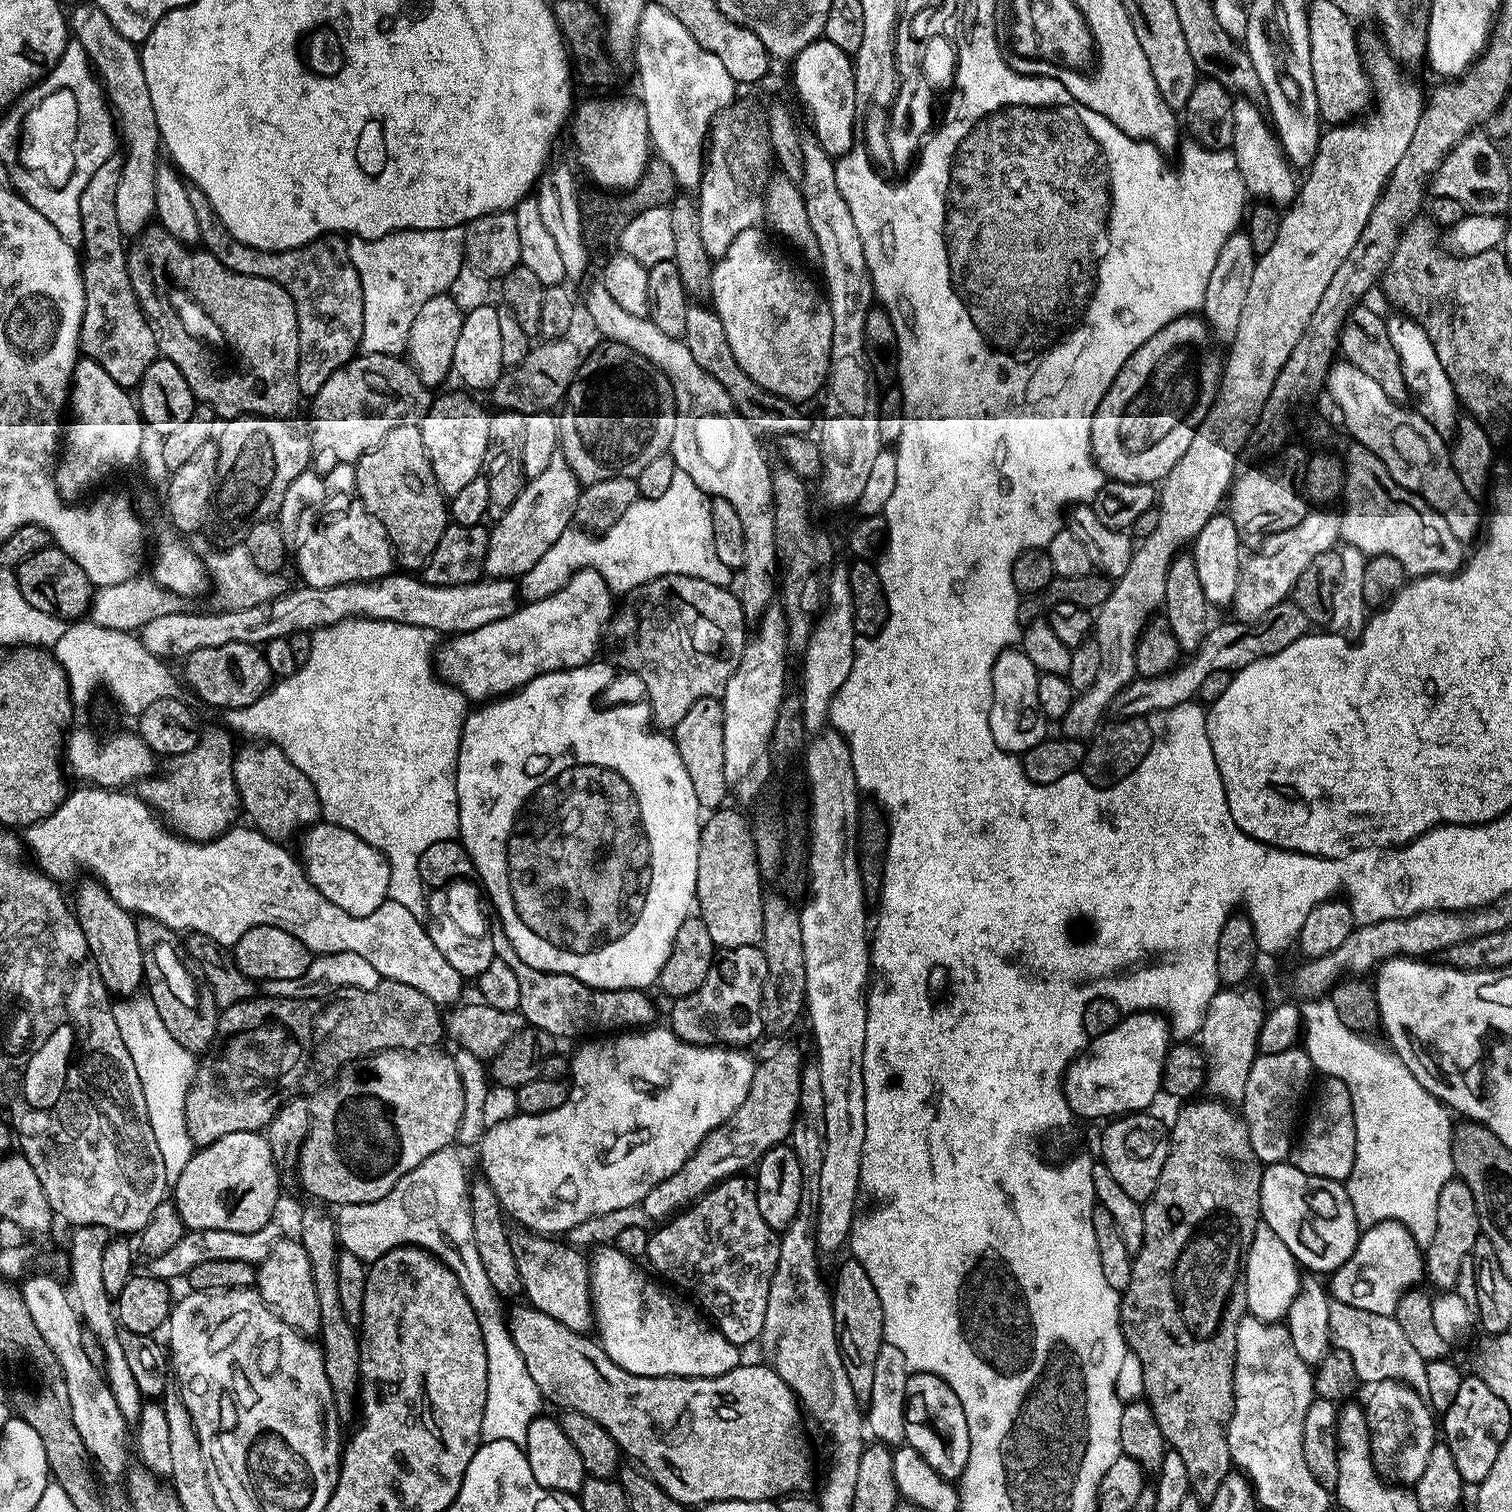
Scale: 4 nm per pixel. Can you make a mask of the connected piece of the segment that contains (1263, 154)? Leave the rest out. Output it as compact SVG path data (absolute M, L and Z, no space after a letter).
M1237 95L1232 102L1234 110L1234 138L1232 139L1232 147L1230 151L1237 158L1238 170L1241 172L1242 178L1245 180L1245 186L1253 197L1259 198L1264 202L1271 202L1277 206L1291 205L1295 200L1298 191L1298 176L1294 171L1293 165L1289 164L1288 157L1284 155L1284 148L1280 144L1280 139L1276 135L1273 125L1270 123L1269 117L1266 115L1265 109L1256 105L1255 99L1247 96Z

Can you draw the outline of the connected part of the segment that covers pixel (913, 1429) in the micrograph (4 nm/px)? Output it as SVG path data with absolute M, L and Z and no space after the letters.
M913 1371L906 1382L904 1440L943 1479L959 1481L970 1458L970 1430L960 1400L942 1377Z

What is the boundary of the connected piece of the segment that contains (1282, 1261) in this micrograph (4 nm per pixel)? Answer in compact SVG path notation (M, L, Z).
M1260 1222L1256 1225L1256 1232L1252 1236L1252 1244L1248 1254L1244 1257L1244 1298L1246 1308L1251 1315L1269 1322L1279 1321L1287 1317L1290 1306L1300 1289L1302 1272L1296 1260L1290 1254L1286 1242L1271 1229L1268 1223Z

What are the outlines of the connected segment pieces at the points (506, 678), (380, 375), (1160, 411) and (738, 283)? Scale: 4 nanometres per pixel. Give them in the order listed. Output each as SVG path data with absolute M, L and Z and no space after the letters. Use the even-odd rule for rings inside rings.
M581 568L569 575L568 581L562 586L562 590L558 590L554 594L550 594L541 600L534 600L525 603L516 609L516 612L510 614L509 617L504 617L500 621L490 622L489 625L482 626L481 629L474 630L470 633L462 633L453 635L448 645L444 649L439 649L438 652L438 672L447 683L451 684L457 692L464 693L469 701L480 700L476 702L491 702L497 698L511 696L512 693L518 691L519 688L525 688L534 678L544 676L548 672L561 672L564 668L580 668L584 664L593 663L597 659L596 651L600 648L600 639L605 639L606 629L614 615L614 593L608 587L608 583L602 578L602 574L598 574L592 568Z
M382 354L357 355L348 364L343 364L318 390L314 397L316 404L312 408L312 416L316 419L316 432L314 428L314 440L333 456L336 462L355 462L361 460L372 448L376 448L394 430L403 424L411 424L419 421L420 417L428 413L434 399L433 393L418 378L418 374L412 369L407 359L399 355L383 356Z
M1189 314L1162 326L1154 338L1142 342L1142 346L1126 358L1126 366L1118 370L1118 378L1114 378L1110 390L1106 390L1102 402L1098 402L1092 423L1092 454L1105 477L1155 485L1174 470L1220 394L1222 356L1211 348L1212 340L1214 336L1207 323L1199 315Z
M759 227L742 230L742 234L730 242L726 254L713 263L710 304L722 322L722 330L726 330L726 342L730 342L738 366L752 383L789 402L808 400L819 388L821 391L825 387L828 378L834 318L830 318L828 297L818 284L816 289L815 282L802 269L795 268L786 257L771 252L764 245L760 231Z

